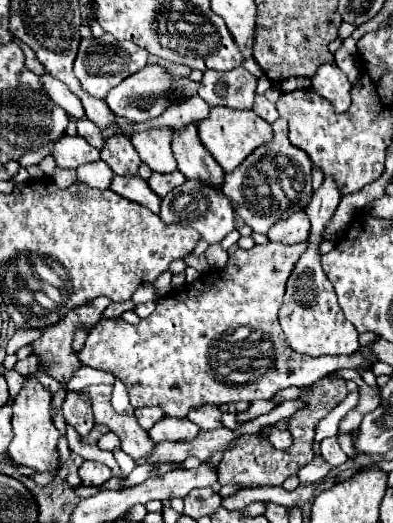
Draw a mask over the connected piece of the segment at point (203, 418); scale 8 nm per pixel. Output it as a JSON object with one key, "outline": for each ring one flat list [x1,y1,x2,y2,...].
{"outline":[[204,405,196,411,192,411,188,415,188,419,196,425,200,425,200,429,204,431,212,431,212,429,220,429,222,427,222,413,218,407,214,405]]}

